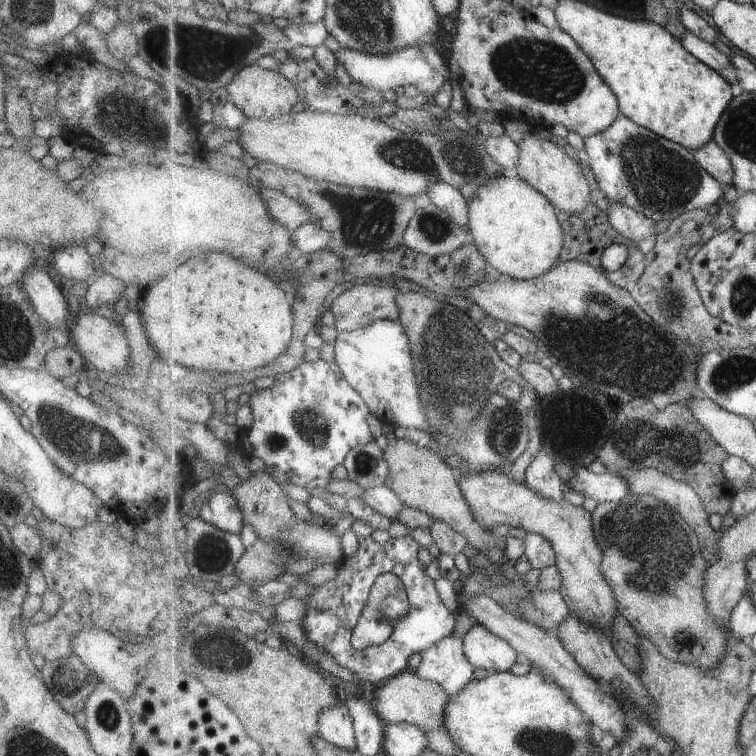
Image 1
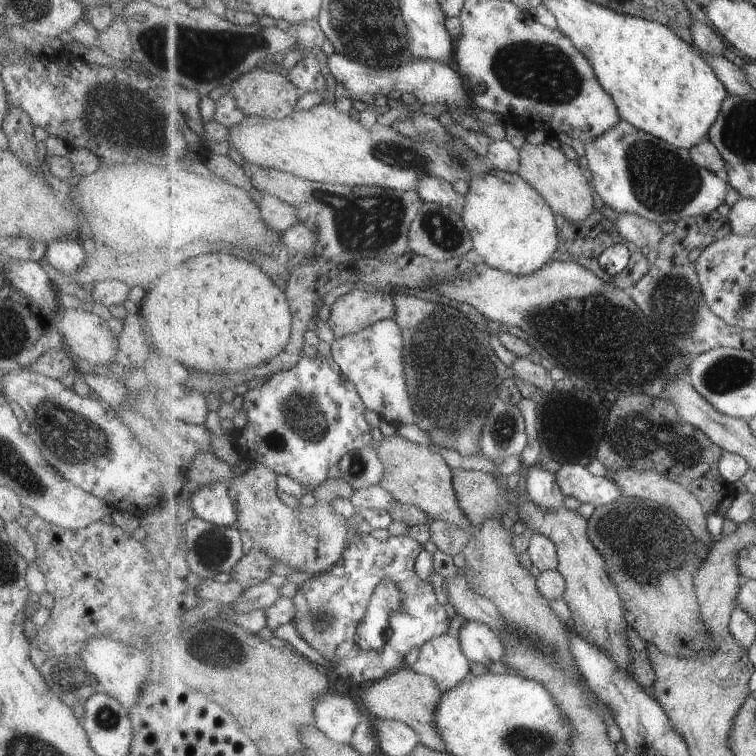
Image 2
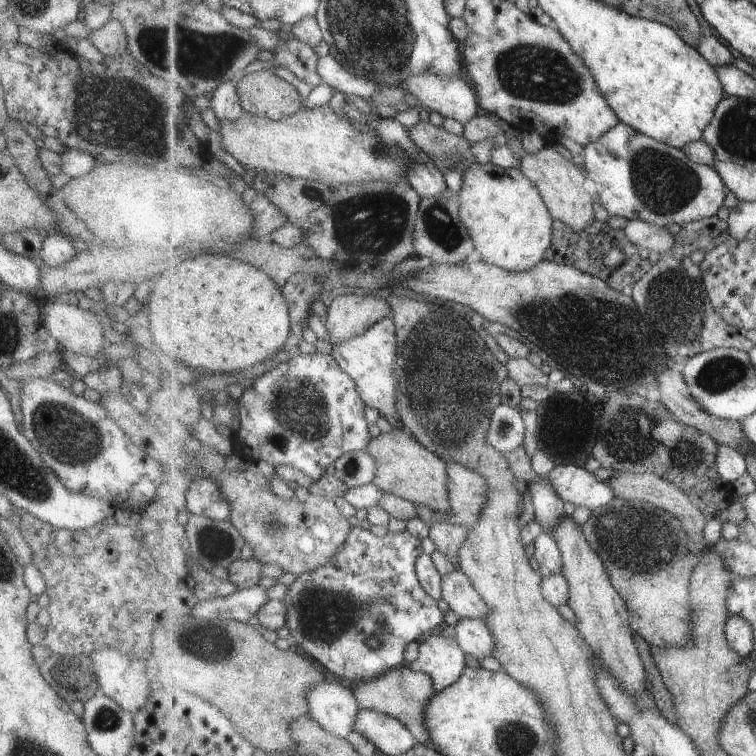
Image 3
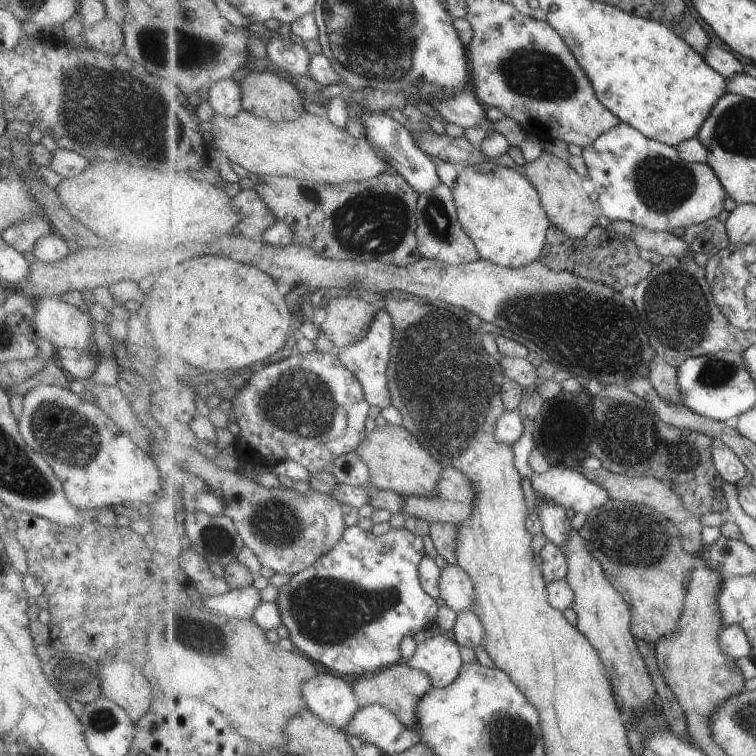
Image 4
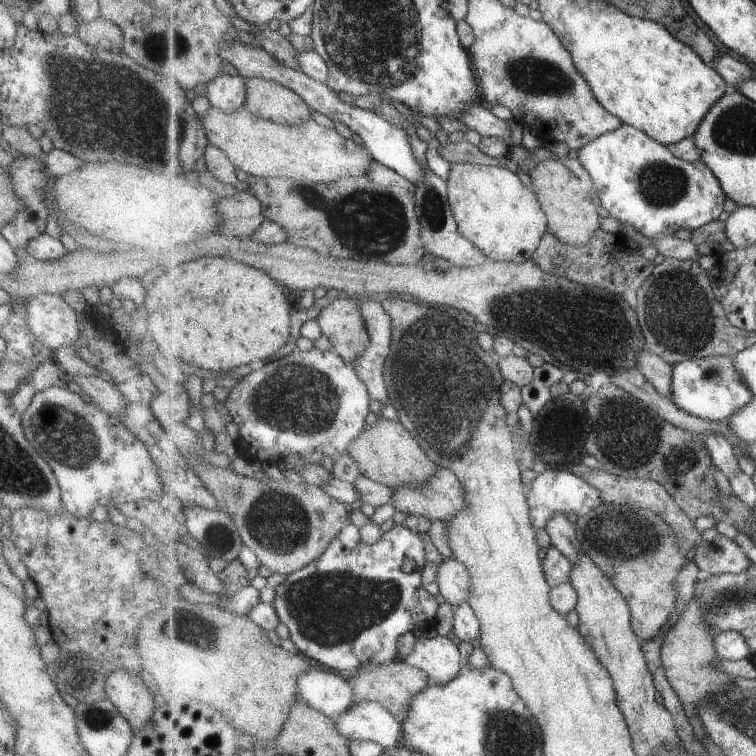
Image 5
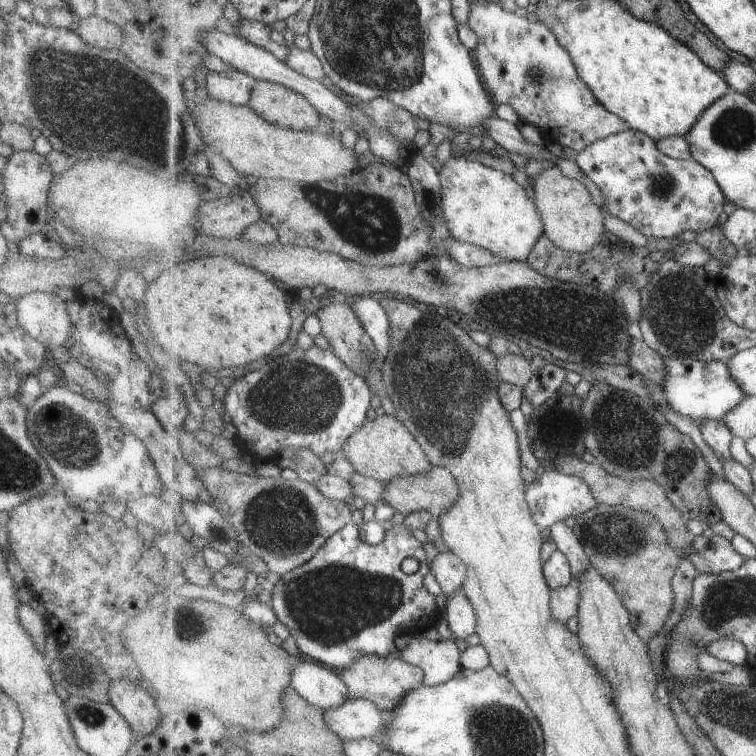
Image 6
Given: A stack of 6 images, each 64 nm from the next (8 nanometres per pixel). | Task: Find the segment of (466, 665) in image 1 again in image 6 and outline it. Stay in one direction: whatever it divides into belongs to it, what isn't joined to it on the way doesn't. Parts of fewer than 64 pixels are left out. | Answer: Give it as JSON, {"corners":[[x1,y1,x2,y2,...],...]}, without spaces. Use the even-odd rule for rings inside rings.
{"corners":[[414,633,411,635,409,644,403,648,403,651,397,654,409,664,423,668,423,672,425,672,423,685,427,686,449,682,462,667,462,652,459,651,459,646,455,644,453,637,449,640,443,640,431,633]]}

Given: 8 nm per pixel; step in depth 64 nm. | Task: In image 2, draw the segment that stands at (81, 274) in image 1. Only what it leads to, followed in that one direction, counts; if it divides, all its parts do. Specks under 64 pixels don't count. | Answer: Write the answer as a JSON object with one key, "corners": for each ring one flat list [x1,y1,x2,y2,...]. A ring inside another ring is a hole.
{"corners":[[61,237,59,240,47,242,43,258,55,270,65,275,75,272,77,266,85,262,85,252,81,249,79,241,75,242,69,237]]}

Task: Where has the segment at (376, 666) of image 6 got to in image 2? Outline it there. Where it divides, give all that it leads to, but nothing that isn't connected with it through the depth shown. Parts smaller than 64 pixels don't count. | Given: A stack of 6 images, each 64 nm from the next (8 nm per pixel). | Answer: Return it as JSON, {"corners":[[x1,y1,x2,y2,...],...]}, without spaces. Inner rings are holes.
{"corners":[[406,666,398,672,393,672,384,680,371,684,363,693,357,692,357,694,362,707,371,716,405,722,419,734,420,742,424,746,441,753,448,753,448,745,436,724,439,704,445,693,442,692,439,684,433,678,418,674,414,672,413,668]]}

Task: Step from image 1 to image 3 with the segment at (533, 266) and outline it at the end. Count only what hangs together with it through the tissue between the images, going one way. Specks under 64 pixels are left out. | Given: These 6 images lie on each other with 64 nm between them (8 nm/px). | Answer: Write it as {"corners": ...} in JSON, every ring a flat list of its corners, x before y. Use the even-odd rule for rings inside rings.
{"corners":[[473,163,464,170,463,188,456,195,460,215,481,260,509,271,523,272,545,259,553,240,554,216,542,193,523,171,490,163]]}

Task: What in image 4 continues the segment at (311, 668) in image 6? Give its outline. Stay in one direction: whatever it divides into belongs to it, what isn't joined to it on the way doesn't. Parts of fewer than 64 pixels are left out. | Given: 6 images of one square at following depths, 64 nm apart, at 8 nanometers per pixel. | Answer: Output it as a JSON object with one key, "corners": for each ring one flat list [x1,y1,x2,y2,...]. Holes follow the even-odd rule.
{"corners":[[320,673,303,682,302,689,303,698,311,712,342,731,362,708,346,676]]}

